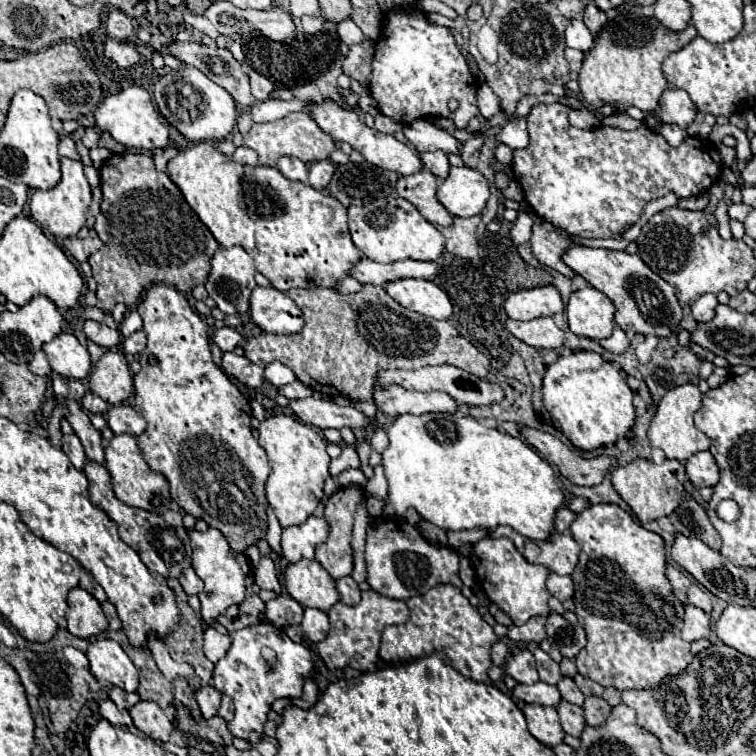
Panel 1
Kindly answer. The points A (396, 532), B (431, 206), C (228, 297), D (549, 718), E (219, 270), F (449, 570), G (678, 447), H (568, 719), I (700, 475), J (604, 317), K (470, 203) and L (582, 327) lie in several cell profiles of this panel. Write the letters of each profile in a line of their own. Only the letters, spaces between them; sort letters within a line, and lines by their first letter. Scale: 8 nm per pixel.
A F
B
C E
D
G
H
I
J L
K

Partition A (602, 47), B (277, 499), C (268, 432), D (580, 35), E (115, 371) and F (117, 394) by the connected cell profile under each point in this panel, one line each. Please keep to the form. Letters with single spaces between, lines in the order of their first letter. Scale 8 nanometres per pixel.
A
B C
D
E F

